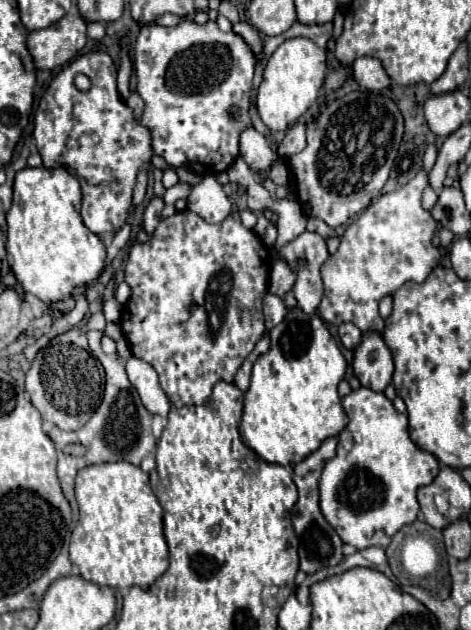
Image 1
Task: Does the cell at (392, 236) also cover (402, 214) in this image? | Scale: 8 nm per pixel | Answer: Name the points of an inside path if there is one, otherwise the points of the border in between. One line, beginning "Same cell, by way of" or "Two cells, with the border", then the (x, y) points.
Same cell, by way of (398, 226)

